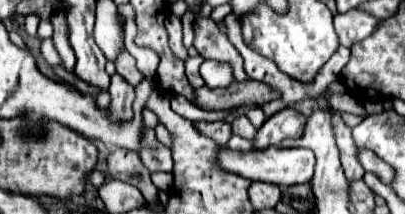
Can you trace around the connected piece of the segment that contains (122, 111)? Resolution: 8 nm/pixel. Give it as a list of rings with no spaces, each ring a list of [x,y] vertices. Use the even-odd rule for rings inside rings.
[[[115,72],[111,76],[109,94],[111,94],[111,106],[109,106],[111,116],[119,118],[119,120],[129,120],[131,118],[131,104],[135,98],[133,86],[127,84],[127,80]]]

